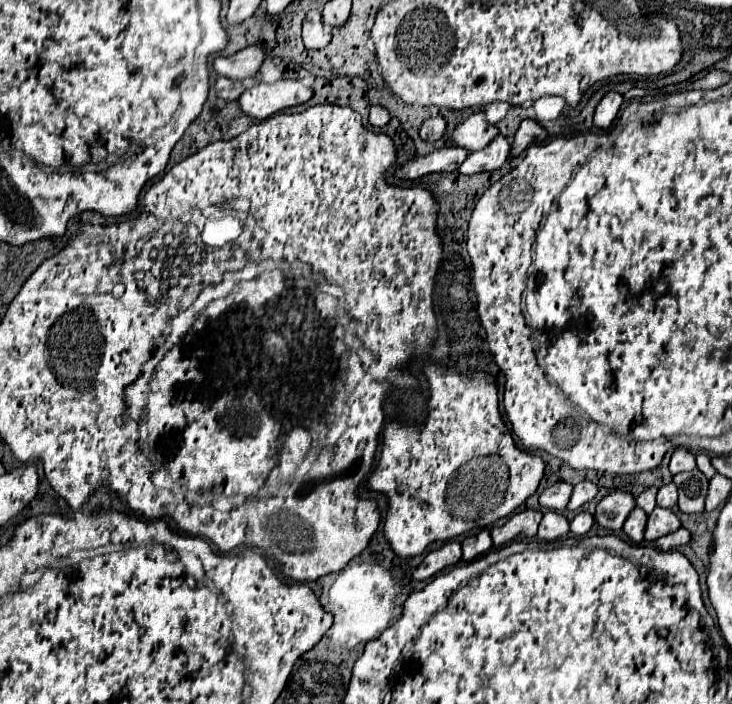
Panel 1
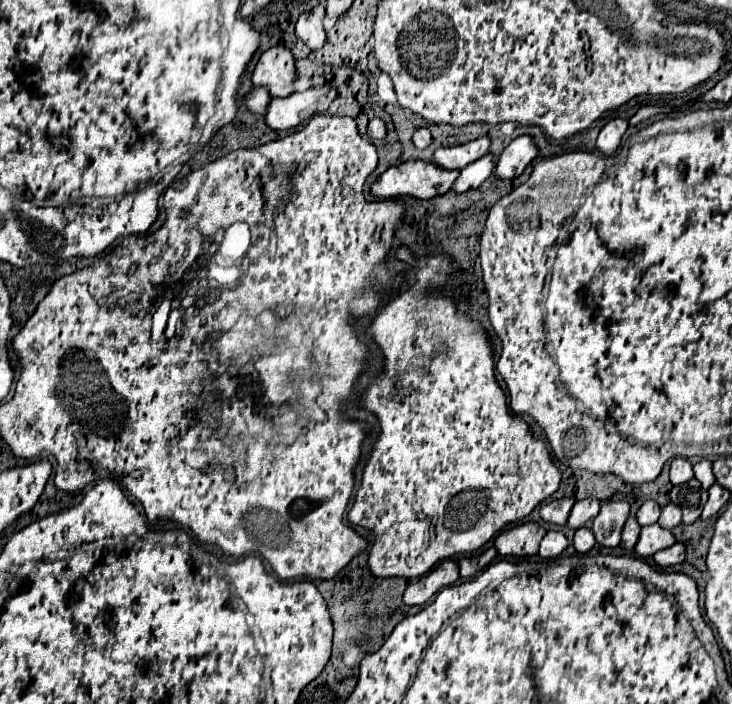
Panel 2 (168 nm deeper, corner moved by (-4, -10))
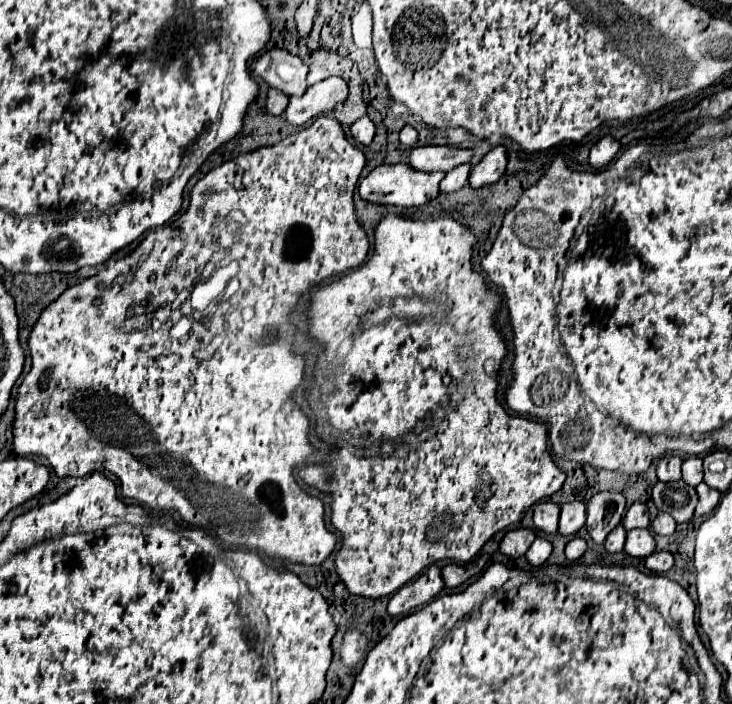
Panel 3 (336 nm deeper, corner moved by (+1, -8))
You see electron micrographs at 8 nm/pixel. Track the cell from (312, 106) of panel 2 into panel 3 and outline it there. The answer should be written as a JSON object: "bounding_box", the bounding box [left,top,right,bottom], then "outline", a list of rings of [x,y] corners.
{"bounding_box":[284,76,348,126],"outline":[[[332,76],[332,78],[326,78],[326,80],[310,86],[304,96],[300,96],[300,98],[292,96],[284,116],[290,124],[300,126],[324,112],[334,110],[334,106],[338,102],[344,102],[346,98],[348,98],[346,80]]]}

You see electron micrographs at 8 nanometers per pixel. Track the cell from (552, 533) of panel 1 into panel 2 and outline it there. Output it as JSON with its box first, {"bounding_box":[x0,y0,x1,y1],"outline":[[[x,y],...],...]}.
{"bounding_box":[539,530,567,558],"outline":[[[549,530],[545,534],[545,538],[541,540],[541,546],[539,546],[539,556],[541,558],[557,558],[565,548],[567,548],[567,538],[563,532],[559,530]]]}

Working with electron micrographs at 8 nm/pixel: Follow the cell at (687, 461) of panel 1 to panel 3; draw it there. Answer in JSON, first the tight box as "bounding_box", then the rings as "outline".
{"bounding_box":[656,456,682,482],"outline":[[[662,456],[656,464],[656,474],[658,480],[662,482],[672,482],[672,480],[680,480],[680,466],[682,466],[682,458],[680,456]]]}

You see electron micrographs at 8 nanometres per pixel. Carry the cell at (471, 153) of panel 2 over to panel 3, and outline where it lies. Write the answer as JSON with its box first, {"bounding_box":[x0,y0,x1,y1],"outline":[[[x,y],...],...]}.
{"bounding_box":[408,146,472,172],"outline":[[[418,146],[410,150],[408,164],[422,172],[448,172],[460,164],[468,164],[472,150],[452,146]]]}

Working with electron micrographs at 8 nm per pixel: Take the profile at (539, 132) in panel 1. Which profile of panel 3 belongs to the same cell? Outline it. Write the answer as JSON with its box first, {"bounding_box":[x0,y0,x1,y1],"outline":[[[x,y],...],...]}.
{"bounding_box":[468,146,506,188],"outline":[[[502,146],[492,148],[480,164],[476,164],[468,176],[468,184],[472,188],[482,188],[498,182],[506,170],[506,150]]]}

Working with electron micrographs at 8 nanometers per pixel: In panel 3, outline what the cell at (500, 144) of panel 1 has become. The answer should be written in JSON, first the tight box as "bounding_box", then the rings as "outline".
{"bounding_box":[440,164,470,192],"outline":[[[462,164],[458,168],[452,168],[446,172],[444,180],[440,182],[440,192],[454,192],[460,190],[462,186],[468,184],[468,176],[470,176],[470,164]]]}

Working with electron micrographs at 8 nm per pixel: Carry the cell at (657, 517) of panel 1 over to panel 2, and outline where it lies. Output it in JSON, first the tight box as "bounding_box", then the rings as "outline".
{"bounding_box":[635,524,675,558],"outline":[[[651,524],[651,526],[645,526],[641,530],[639,542],[635,546],[635,554],[647,558],[647,556],[653,556],[655,552],[669,548],[673,544],[675,544],[675,536],[671,534],[671,530],[661,528],[659,524]]]}

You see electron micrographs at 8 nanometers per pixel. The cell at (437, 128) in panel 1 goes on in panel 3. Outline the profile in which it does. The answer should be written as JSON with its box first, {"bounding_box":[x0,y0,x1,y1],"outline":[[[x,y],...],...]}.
{"bounding_box":[400,126,418,148],"outline":[[[404,126],[400,130],[400,144],[408,146],[408,148],[414,148],[416,146],[416,140],[418,140],[418,132],[412,126]]]}

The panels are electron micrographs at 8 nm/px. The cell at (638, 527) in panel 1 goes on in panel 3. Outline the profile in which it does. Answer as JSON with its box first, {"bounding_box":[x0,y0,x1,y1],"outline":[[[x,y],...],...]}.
{"bounding_box":[604,526,626,554],"outline":[[[616,526],[616,528],[608,534],[608,538],[604,540],[604,550],[606,550],[608,554],[622,552],[622,548],[624,548],[624,540],[626,540],[626,530],[624,530],[622,526]]]}

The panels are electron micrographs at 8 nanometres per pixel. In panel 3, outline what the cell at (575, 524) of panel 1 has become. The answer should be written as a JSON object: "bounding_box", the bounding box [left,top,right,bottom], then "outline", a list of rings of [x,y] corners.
{"bounding_box":[566,538,586,562],"outline":[[[572,538],[572,540],[568,542],[568,546],[566,546],[566,558],[568,558],[570,562],[582,558],[584,552],[586,552],[586,540],[582,540],[582,538]]]}

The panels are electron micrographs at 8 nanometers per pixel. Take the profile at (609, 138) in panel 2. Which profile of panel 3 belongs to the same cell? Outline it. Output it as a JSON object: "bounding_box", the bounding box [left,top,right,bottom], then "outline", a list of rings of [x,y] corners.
{"bounding_box":[588,136,620,170],"outline":[[[606,136],[606,138],[602,138],[602,140],[590,150],[588,162],[590,162],[592,168],[598,168],[598,170],[600,170],[600,168],[608,166],[608,164],[614,160],[614,156],[616,156],[618,150],[620,150],[618,140],[614,140],[612,136]]]}

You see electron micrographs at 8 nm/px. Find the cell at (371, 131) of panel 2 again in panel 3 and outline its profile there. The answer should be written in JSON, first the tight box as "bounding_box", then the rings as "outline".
{"bounding_box":[350,116,376,146],"outline":[[[368,116],[358,118],[358,120],[350,126],[352,138],[354,138],[356,142],[364,144],[364,146],[368,146],[368,144],[372,142],[372,138],[374,138],[374,130],[376,130],[376,126],[374,126],[374,122],[372,122]]]}

